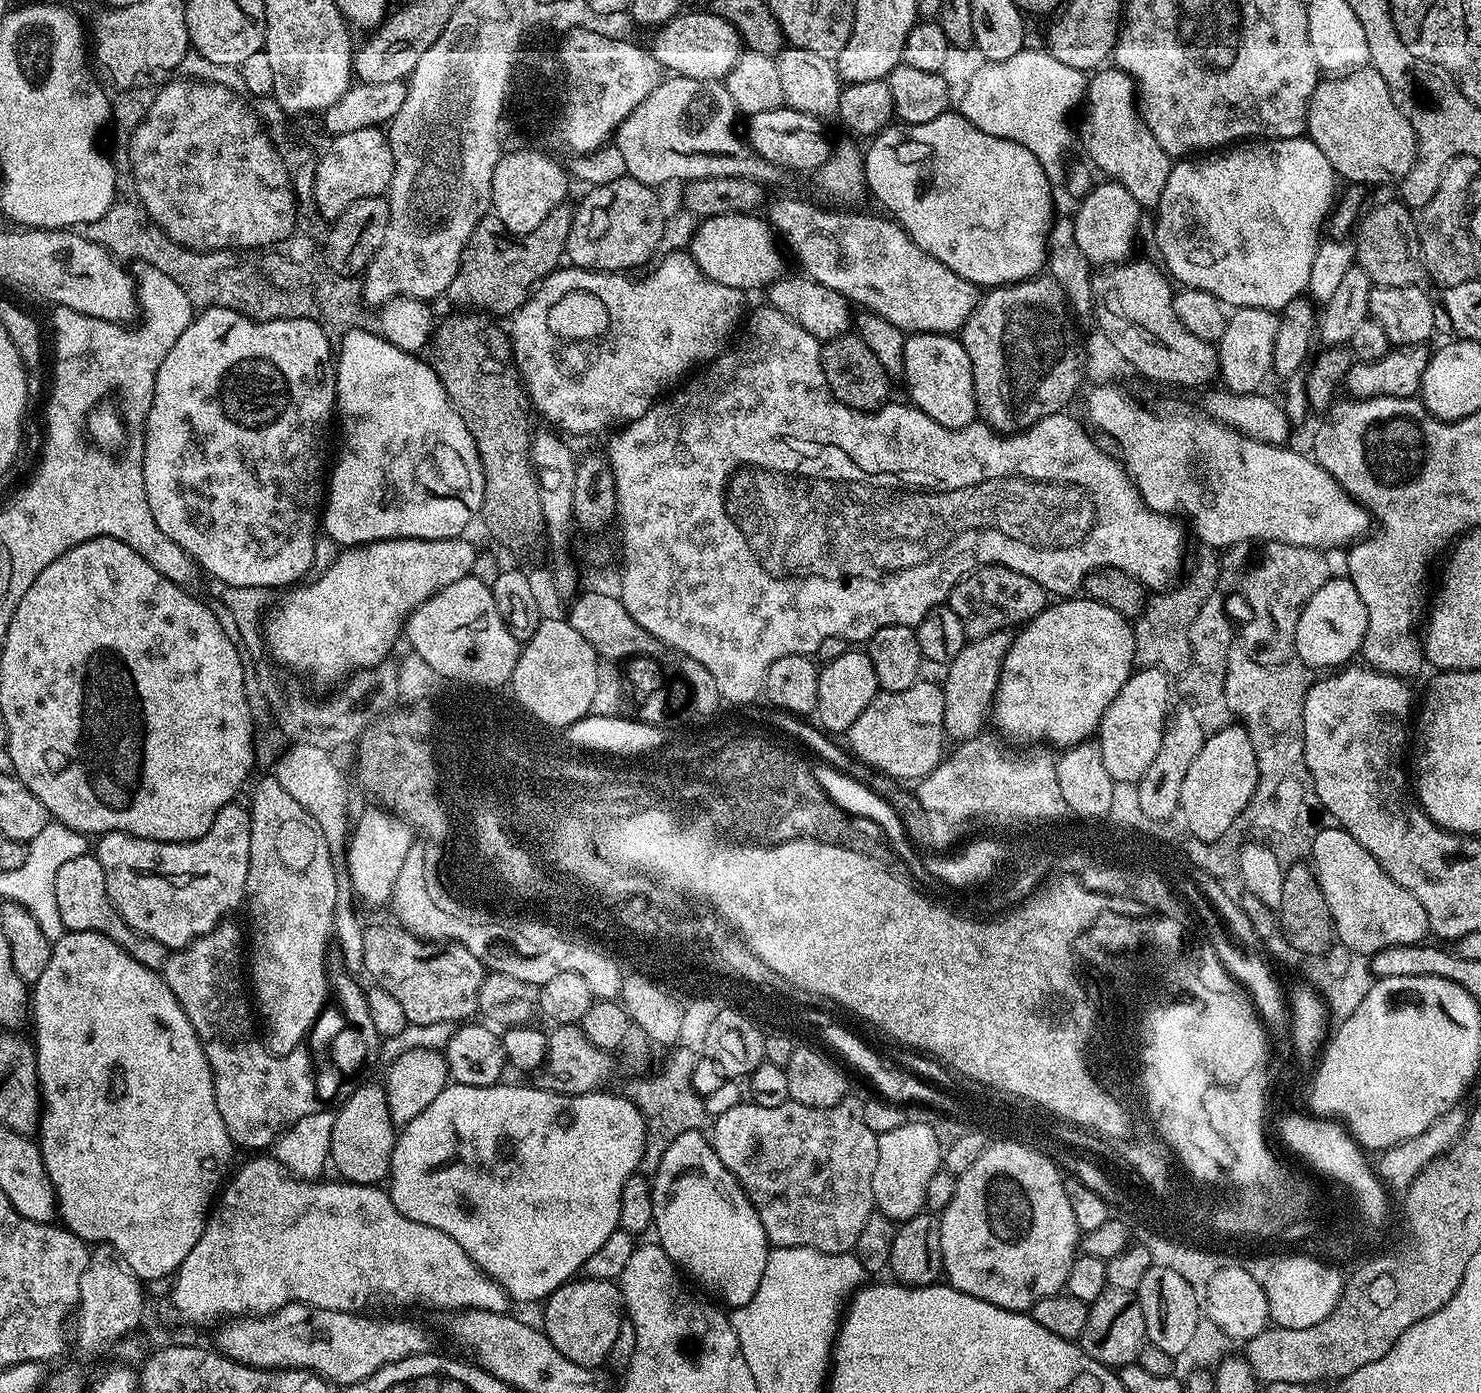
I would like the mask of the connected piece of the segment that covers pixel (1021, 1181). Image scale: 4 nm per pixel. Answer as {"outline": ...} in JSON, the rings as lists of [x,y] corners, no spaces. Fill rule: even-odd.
{"outline":[[[1005,1138],[989,1143],[982,1154],[982,1158],[978,1158],[978,1162],[974,1162],[974,1166],[970,1166],[970,1170],[963,1172],[957,1179],[954,1202],[950,1202],[950,1206],[946,1206],[946,1210],[940,1216],[942,1258],[944,1259],[943,1275],[946,1277],[947,1283],[962,1294],[970,1294],[974,1298],[982,1298],[982,1302],[990,1302],[1002,1310],[1022,1313],[1027,1313],[1042,1298],[1052,1296],[1055,1292],[1065,1291],[1068,1275],[1070,1274],[1070,1266],[1078,1255],[1078,1245],[1082,1233],[1078,1222],[1074,1222],[1074,1210],[1070,1210],[1070,1198],[1064,1189],[1064,1182],[1065,1177],[1062,1175],[1061,1169],[1057,1168],[1043,1153],[1037,1152],[1030,1146]]]}

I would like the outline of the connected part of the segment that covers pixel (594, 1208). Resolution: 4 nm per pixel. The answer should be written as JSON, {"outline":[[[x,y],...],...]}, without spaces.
{"outline":[[[449,1083],[447,1088],[414,1118],[414,1122],[403,1125],[396,1137],[396,1145],[392,1151],[392,1161],[386,1177],[386,1191],[392,1197],[394,1206],[406,1218],[414,1222],[422,1222],[426,1226],[434,1226],[434,1230],[442,1230],[442,1234],[450,1234],[468,1257],[476,1263],[487,1276],[494,1278],[502,1288],[508,1291],[509,1297],[516,1300],[537,1300],[543,1302],[554,1290],[567,1284],[583,1269],[590,1254],[620,1228],[620,1203],[622,1202],[622,1186],[631,1176],[637,1175],[640,1159],[644,1153],[644,1119],[638,1106],[627,1095],[615,1096],[612,1092],[597,1090],[580,1096],[564,1096],[562,1093],[547,1092],[539,1086],[519,1088],[516,1084],[491,1084],[490,1086],[466,1086]]]}

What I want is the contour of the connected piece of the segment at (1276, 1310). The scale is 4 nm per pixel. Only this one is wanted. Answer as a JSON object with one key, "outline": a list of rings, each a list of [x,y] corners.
{"outline":[[[1305,1254],[1290,1255],[1284,1264],[1280,1264],[1269,1276],[1268,1288],[1264,1291],[1271,1323],[1278,1328],[1302,1330],[1325,1320],[1339,1302],[1346,1283],[1345,1273],[1340,1273],[1334,1265]]]}

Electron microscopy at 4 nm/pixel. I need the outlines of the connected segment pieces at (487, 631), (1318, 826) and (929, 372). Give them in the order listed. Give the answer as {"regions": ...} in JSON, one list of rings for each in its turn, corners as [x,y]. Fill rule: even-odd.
{"regions":[[[[474,575],[464,576],[458,582],[450,582],[450,586],[438,590],[413,610],[406,621],[406,640],[407,636],[408,648],[420,655],[427,666],[453,678],[471,680],[477,689],[507,685],[522,647],[521,641],[516,640],[510,630],[506,630],[506,622],[502,622],[498,606],[494,606],[491,587],[484,585]]],[[[1233,646],[1230,654],[1226,658],[1226,682],[1224,683],[1223,707],[1228,707],[1233,712],[1235,719],[1244,725],[1246,734],[1250,734],[1250,746],[1254,746],[1254,754],[1258,762],[1258,782],[1255,790],[1252,791],[1252,800],[1248,803],[1248,808],[1244,811],[1243,819],[1248,820],[1248,824],[1256,832],[1261,832],[1263,843],[1268,845],[1269,850],[1274,853],[1280,860],[1281,864],[1287,866],[1303,861],[1305,857],[1311,853],[1314,838],[1318,838],[1318,834],[1326,827],[1326,813],[1320,804],[1318,794],[1314,790],[1314,782],[1310,778],[1310,774],[1306,770],[1306,762],[1304,761],[1304,731],[1302,730],[1302,710],[1300,707],[1304,705],[1306,694],[1310,690],[1314,679],[1313,669],[1307,664],[1303,664],[1299,658],[1293,658],[1286,664],[1260,664],[1256,661],[1255,655],[1249,653],[1248,649],[1243,646]]],[[[914,332],[904,341],[904,374],[907,399],[934,422],[947,428],[965,428],[977,419],[974,374],[970,354],[955,335]],[[912,399],[912,400],[911,400]]]]}

